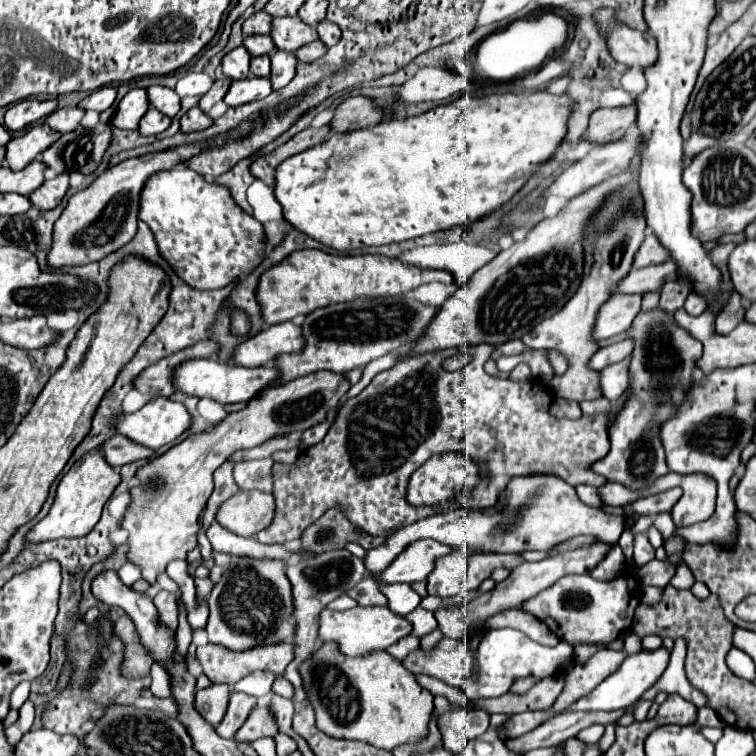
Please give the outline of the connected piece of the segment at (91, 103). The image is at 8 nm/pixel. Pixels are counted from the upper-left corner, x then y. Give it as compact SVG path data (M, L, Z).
M107 86L107 88L101 88L101 90L95 90L93 94L89 94L87 98L83 98L79 102L79 108L83 110L97 110L97 112L103 112L107 110L113 102L115 102L115 96L117 96L117 90Z

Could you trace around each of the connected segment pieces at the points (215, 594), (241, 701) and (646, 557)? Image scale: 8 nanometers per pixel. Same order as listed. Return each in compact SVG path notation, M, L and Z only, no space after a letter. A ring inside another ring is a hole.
M243 558L229 564L207 600L211 614L205 630L211 644L245 652L257 646L281 644L295 636L293 594L283 566L283 560L277 558Z
M233 692L229 698L229 708L225 718L221 720L221 724L215 728L215 732L223 738L233 738L235 732L241 728L241 724L247 720L251 708L255 706L255 698L249 694L241 694L241 692Z
M639 532L635 534L635 554L633 554L633 560L643 566L645 562L653 560L655 558L655 548L649 544L649 538L645 532Z

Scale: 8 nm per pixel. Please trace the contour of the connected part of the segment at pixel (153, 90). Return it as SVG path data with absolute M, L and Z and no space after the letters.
M149 86L147 88L147 96L149 96L149 104L153 108L157 108L159 112L163 112L165 116L175 116L179 112L179 96L175 94L175 90L165 88L165 86Z

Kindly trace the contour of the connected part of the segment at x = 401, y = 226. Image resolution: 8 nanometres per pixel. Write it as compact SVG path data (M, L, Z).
M537 92L529 98L515 94L473 98L463 94L455 102L415 118L389 120L347 134L333 132L329 140L277 166L273 194L283 206L283 218L295 230L339 252L403 242L451 226L471 224L511 200L537 166L553 154L565 136L569 112L571 98L549 92Z

